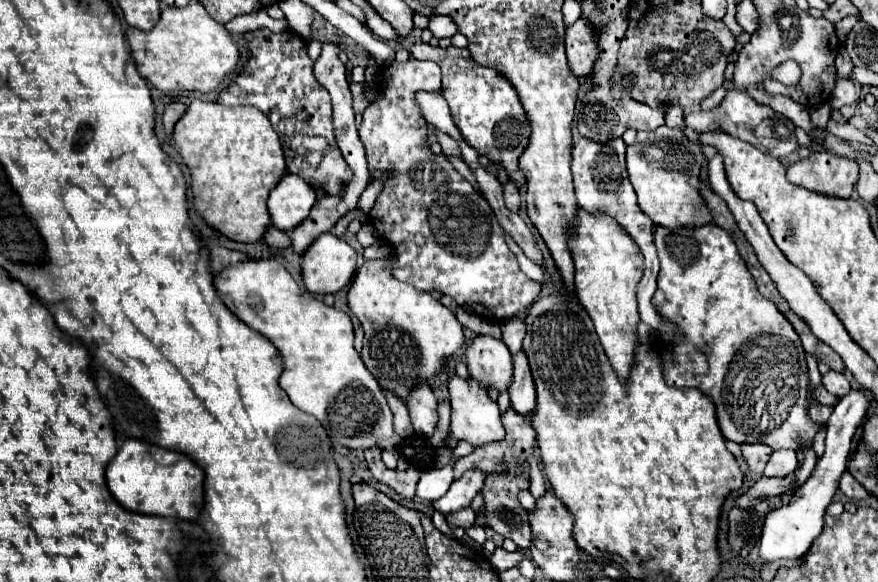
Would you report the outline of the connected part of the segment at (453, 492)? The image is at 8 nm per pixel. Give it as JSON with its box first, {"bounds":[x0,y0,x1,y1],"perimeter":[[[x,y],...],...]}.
{"bounds":[434,471,486,515],"perimeter":[[[466,471],[464,477],[460,477],[458,481],[454,481],[448,489],[448,493],[434,501],[434,509],[442,511],[444,515],[452,513],[452,511],[458,511],[462,507],[468,507],[474,499],[476,493],[480,493],[480,489],[484,487],[484,481],[486,481],[486,473],[484,471]]]}

